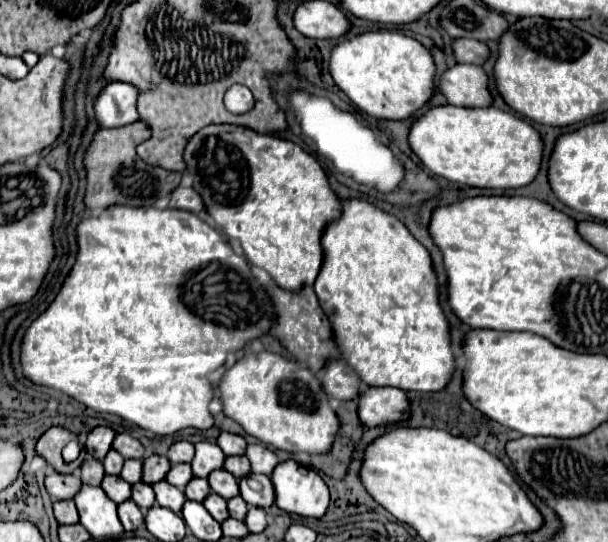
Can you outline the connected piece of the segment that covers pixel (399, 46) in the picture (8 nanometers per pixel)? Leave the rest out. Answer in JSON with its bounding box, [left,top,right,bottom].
[329,31,437,119]

